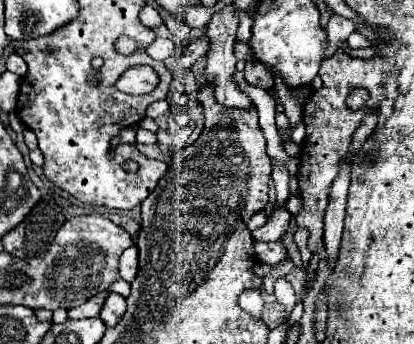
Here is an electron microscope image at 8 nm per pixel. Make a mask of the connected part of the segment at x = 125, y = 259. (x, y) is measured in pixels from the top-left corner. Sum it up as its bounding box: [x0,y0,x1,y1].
[120,246,138,282]

